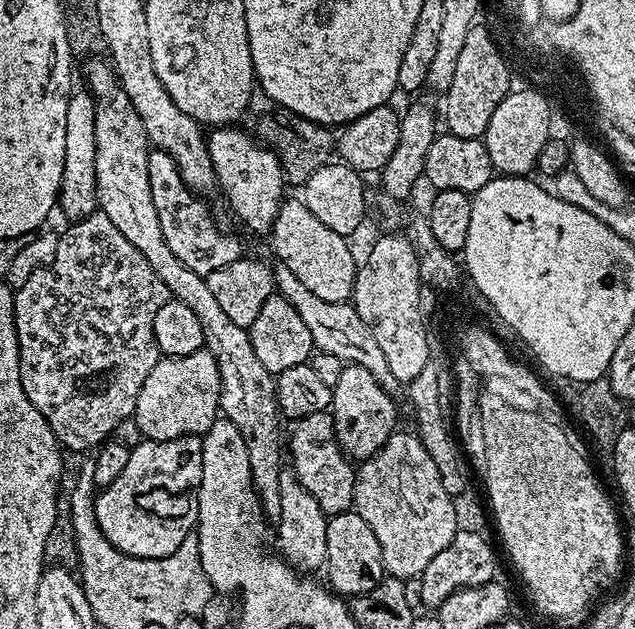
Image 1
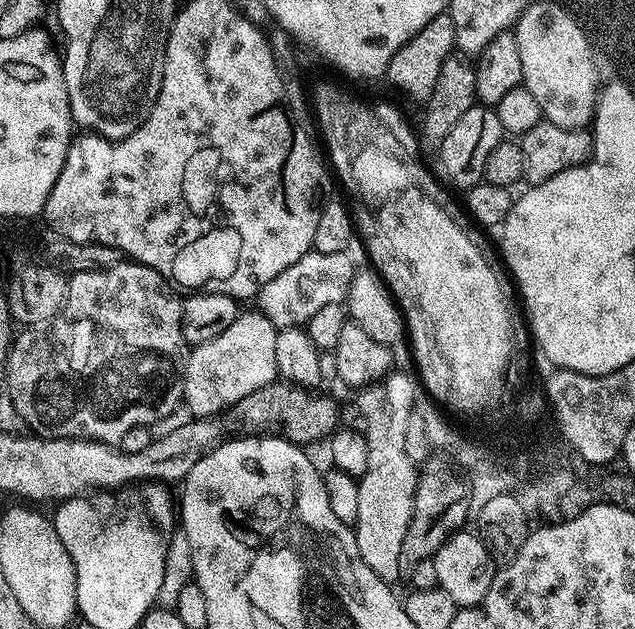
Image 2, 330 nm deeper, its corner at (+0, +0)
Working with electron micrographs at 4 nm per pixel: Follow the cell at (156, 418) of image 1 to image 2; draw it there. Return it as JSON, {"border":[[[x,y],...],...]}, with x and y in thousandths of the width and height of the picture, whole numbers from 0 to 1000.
{"border":[[[406,493],[380,494],[372,509],[331,544],[307,548],[290,574],[288,641],[304,663],[335,661],[369,645],[387,626],[413,620],[413,614],[436,603],[431,544],[438,523]]]}

